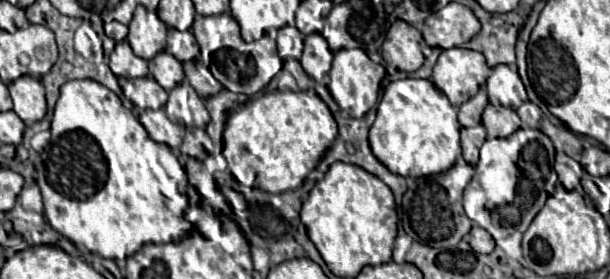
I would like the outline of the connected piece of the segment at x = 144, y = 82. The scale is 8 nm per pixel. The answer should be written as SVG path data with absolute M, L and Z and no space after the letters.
M150 75L132 79L130 85L124 85L124 87L126 87L126 95L128 95L126 98L138 107L160 109L160 107L164 107L166 99L168 99L168 93Z

